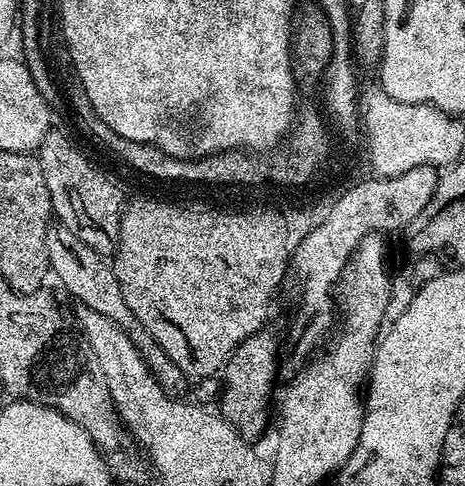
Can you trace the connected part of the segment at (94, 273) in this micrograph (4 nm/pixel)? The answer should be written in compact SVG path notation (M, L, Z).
M55 223L47 231L47 264L53 277L56 277L67 288L69 296L76 297L79 305L97 311L97 315L105 315L105 319L115 321L126 331L136 351L162 389L172 395L186 394L183 392L189 385L189 378L183 374L181 367L177 367L177 363L173 363L173 359L169 359L169 355L165 355L165 351L161 351L159 344L139 326L138 319L133 315L133 311L129 311L121 295L121 287L117 283L117 275L112 262L104 254L93 251L93 247L77 239L77 235L69 231L69 227Z

